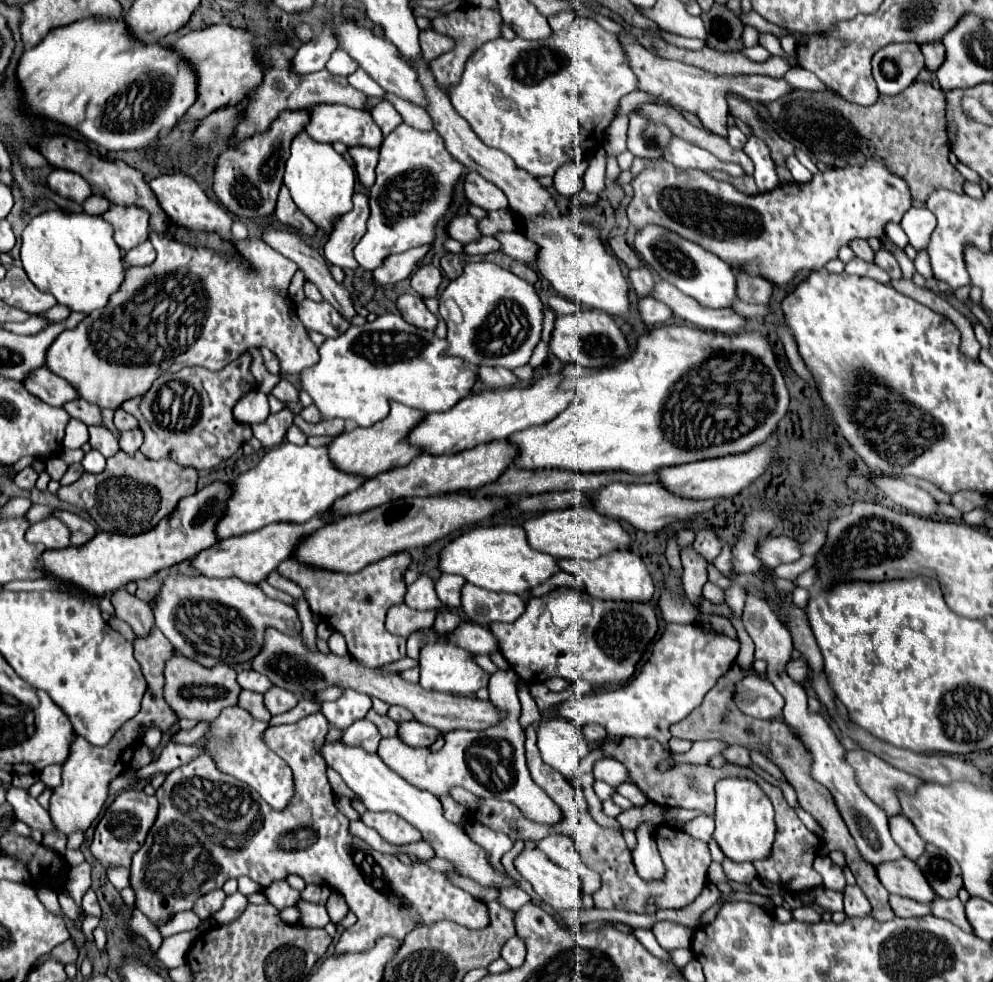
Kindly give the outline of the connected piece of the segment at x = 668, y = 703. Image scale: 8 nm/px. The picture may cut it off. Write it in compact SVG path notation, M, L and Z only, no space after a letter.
M668 623L666 627L664 627L664 631L662 631L662 635L660 635L660 639L656 639L654 643L652 643L652 653L650 653L650 659L642 665L642 669L640 669L640 673L628 683L628 685L624 685L624 687L620 687L618 691L614 691L614 693L588 693L588 695L584 695L584 697L578 697L576 699L576 707L578 707L578 721L582 721L578 727L582 727L584 723L600 723L600 725L604 725L606 727L606 731L608 731L608 735L612 735L612 737L648 737L648 739L656 739L658 743L668 743L668 739L670 739L670 725L674 725L674 723L678 723L678 721L682 721L692 709L696 709L700 703L702 703L702 699L704 699L704 695L716 685L716 681L730 669L730 665L734 663L734 659L736 659L736 655L738 655L738 641L734 641L734 639L730 639L728 635L724 635L724 633L716 633L716 631L706 631L702 625L696 625L696 623Z

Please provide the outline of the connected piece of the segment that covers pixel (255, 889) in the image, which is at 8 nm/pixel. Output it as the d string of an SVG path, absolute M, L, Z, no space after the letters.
M240 877L238 879L238 891L242 895L252 895L252 893L260 893L260 889L264 889L260 883L252 881L250 877Z

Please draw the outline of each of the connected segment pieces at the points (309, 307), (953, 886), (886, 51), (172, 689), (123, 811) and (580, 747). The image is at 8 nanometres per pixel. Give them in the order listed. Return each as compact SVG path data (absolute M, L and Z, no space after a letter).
M304 299L302 303L296 305L298 319L308 331L318 331L324 337L338 337L344 333L350 325L340 313L326 301L308 301Z
M926 845L926 851L918 857L916 863L928 877L938 897L952 899L962 889L960 865L952 857L948 857L948 853L944 853L942 849L934 845Z
M890 43L872 57L872 75L882 95L904 91L924 67L924 55L916 43Z
M174 655L172 661L166 663L166 685L164 685L164 699L178 717L186 719L198 719L198 721L212 721L220 709L226 709L228 705L238 705L240 685L236 681L236 671L228 665L216 665L212 669L202 667L198 661L192 661L184 655Z
M138 789L122 791L116 797L116 801L106 809L102 821L96 825L94 841L90 845L90 851L96 857L96 861L100 861L106 871L112 867L130 867L132 855L144 845L148 831L156 821L156 813L158 813L156 797L150 797Z
M546 719L540 723L538 749L542 759L560 773L568 773L590 753L586 737L564 719Z

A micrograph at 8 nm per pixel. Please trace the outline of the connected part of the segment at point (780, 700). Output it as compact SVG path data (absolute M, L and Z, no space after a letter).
M748 673L736 685L734 701L746 715L756 719L782 717L782 709L784 709L784 697L766 677L756 673Z

